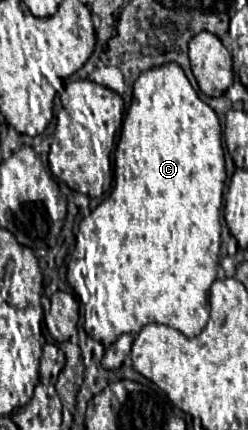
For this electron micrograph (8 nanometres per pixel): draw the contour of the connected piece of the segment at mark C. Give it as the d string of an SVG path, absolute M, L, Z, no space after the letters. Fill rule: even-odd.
M162 64L160 68L150 68L150 70L146 70L146 72L142 72L140 76L138 76L138 80L134 82L134 96L132 96L132 104L130 104L130 108L128 108L128 112L126 112L126 118L124 118L124 124L122 124L122 132L120 132L120 140L118 140L118 144L116 144L116 152L114 152L114 188L112 188L112 192L110 192L110 196L96 208L96 210L92 210L92 212L85 217L79 226L78 234L76 235L76 248L78 250L74 250L72 255L72 261L70 261L70 266L68 266L67 271L67 282L72 287L74 293L79 297L80 302L84 306L84 330L86 330L86 334L90 336L90 338L94 338L94 340L98 340L98 342L102 342L102 344L112 344L118 336L122 336L122 334L138 334L140 332L140 328L142 326L146 326L146 324L152 324L152 322L158 322L158 324L166 324L166 326L172 326L172 328L176 328L176 330L180 330L182 334L186 334L188 338L194 338L194 336L198 336L200 332L202 332L202 328L206 326L206 322L208 322L208 294L210 294L210 286L212 286L212 282L216 280L216 270L218 270L218 254L220 254L220 208L222 208L222 194L224 194L224 180L226 180L226 168L224 168L224 150L222 150L222 128L220 128L220 122L218 122L218 116L216 116L216 112L208 106L208 104L204 104L202 100L200 100L200 96L196 94L196 90L192 88L192 84L188 82L188 78L186 78L186 74L184 74L184 70L178 66L178 64ZM100 274L100 280L102 280L102 286L104 286L104 300L94 300L92 298L92 290L90 290L90 284L94 284L94 280L96 280L96 276Z

